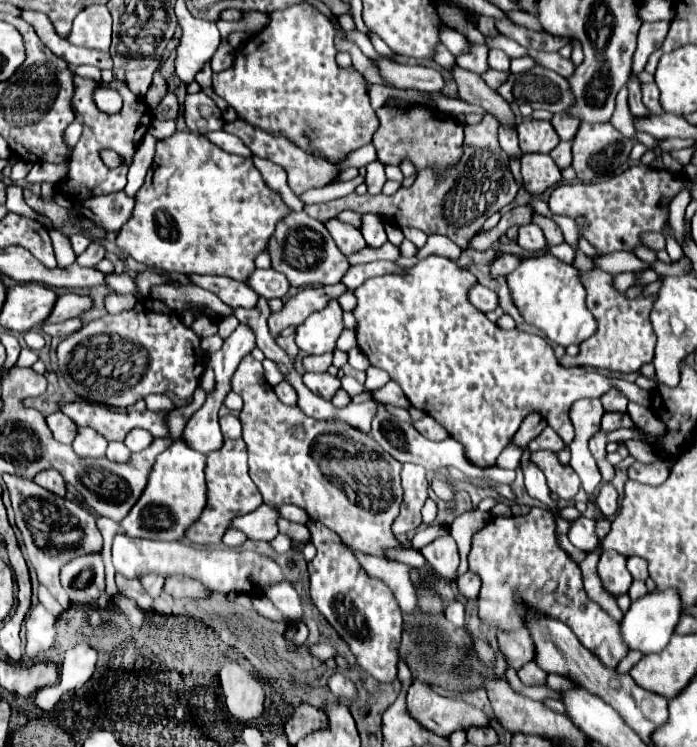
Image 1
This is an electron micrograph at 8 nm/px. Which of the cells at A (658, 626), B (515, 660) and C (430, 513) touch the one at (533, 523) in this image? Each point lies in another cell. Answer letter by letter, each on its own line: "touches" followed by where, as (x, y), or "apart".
A: touches (622, 636)
B: touches (512, 631)
C: apart

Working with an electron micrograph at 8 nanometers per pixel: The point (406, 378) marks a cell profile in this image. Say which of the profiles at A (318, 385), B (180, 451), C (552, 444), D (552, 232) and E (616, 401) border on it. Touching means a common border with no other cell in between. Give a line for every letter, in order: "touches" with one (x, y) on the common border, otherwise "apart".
A: apart
B: apart
C: touches (558, 435)
D: apart
E: touches (620, 392)

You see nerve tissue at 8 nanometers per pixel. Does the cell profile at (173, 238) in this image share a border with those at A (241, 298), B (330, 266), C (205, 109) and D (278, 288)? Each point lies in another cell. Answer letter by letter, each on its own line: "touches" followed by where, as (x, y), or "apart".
A: touches (217, 275)
B: touches (275, 228)
C: touches (196, 133)
D: touches (249, 273)

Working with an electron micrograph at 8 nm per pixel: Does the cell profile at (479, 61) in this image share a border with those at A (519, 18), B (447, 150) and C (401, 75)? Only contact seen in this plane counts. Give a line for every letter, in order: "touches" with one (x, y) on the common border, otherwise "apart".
A: apart
B: apart
C: apart

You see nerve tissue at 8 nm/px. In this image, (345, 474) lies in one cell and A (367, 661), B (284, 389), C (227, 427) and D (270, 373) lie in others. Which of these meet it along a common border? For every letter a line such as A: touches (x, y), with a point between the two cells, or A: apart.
A: touches (334, 532)
B: touches (280, 399)
C: touches (240, 424)
D: touches (264, 376)

